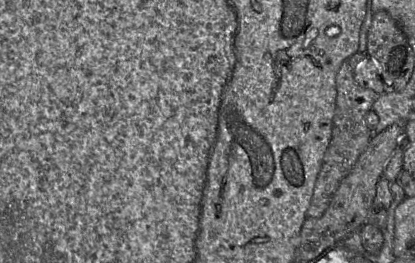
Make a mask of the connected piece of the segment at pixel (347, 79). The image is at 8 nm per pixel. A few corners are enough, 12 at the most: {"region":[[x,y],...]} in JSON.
{"region":[[337,73],[331,140],[307,218],[323,215],[372,139],[379,94]]}

